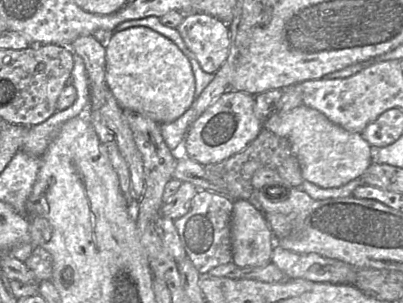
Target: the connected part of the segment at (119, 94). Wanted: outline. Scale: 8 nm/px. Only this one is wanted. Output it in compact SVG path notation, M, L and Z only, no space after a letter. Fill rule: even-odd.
M144 27L114 31L105 43L105 80L119 106L165 124L178 119L196 100L188 58L168 38Z

